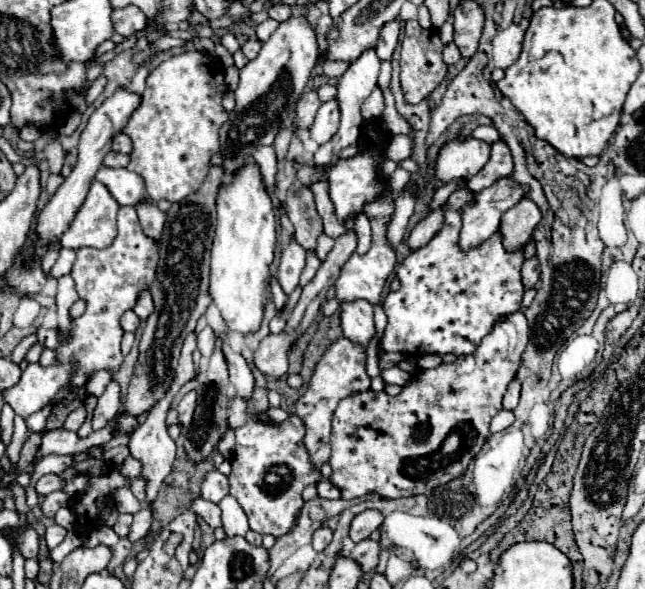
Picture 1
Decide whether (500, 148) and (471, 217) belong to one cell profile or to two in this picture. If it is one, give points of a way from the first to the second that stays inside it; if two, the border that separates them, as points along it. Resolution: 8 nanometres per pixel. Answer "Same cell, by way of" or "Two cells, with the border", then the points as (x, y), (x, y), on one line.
Two cells, with the border (473, 193), (490, 187), (498, 179), (510, 176)

